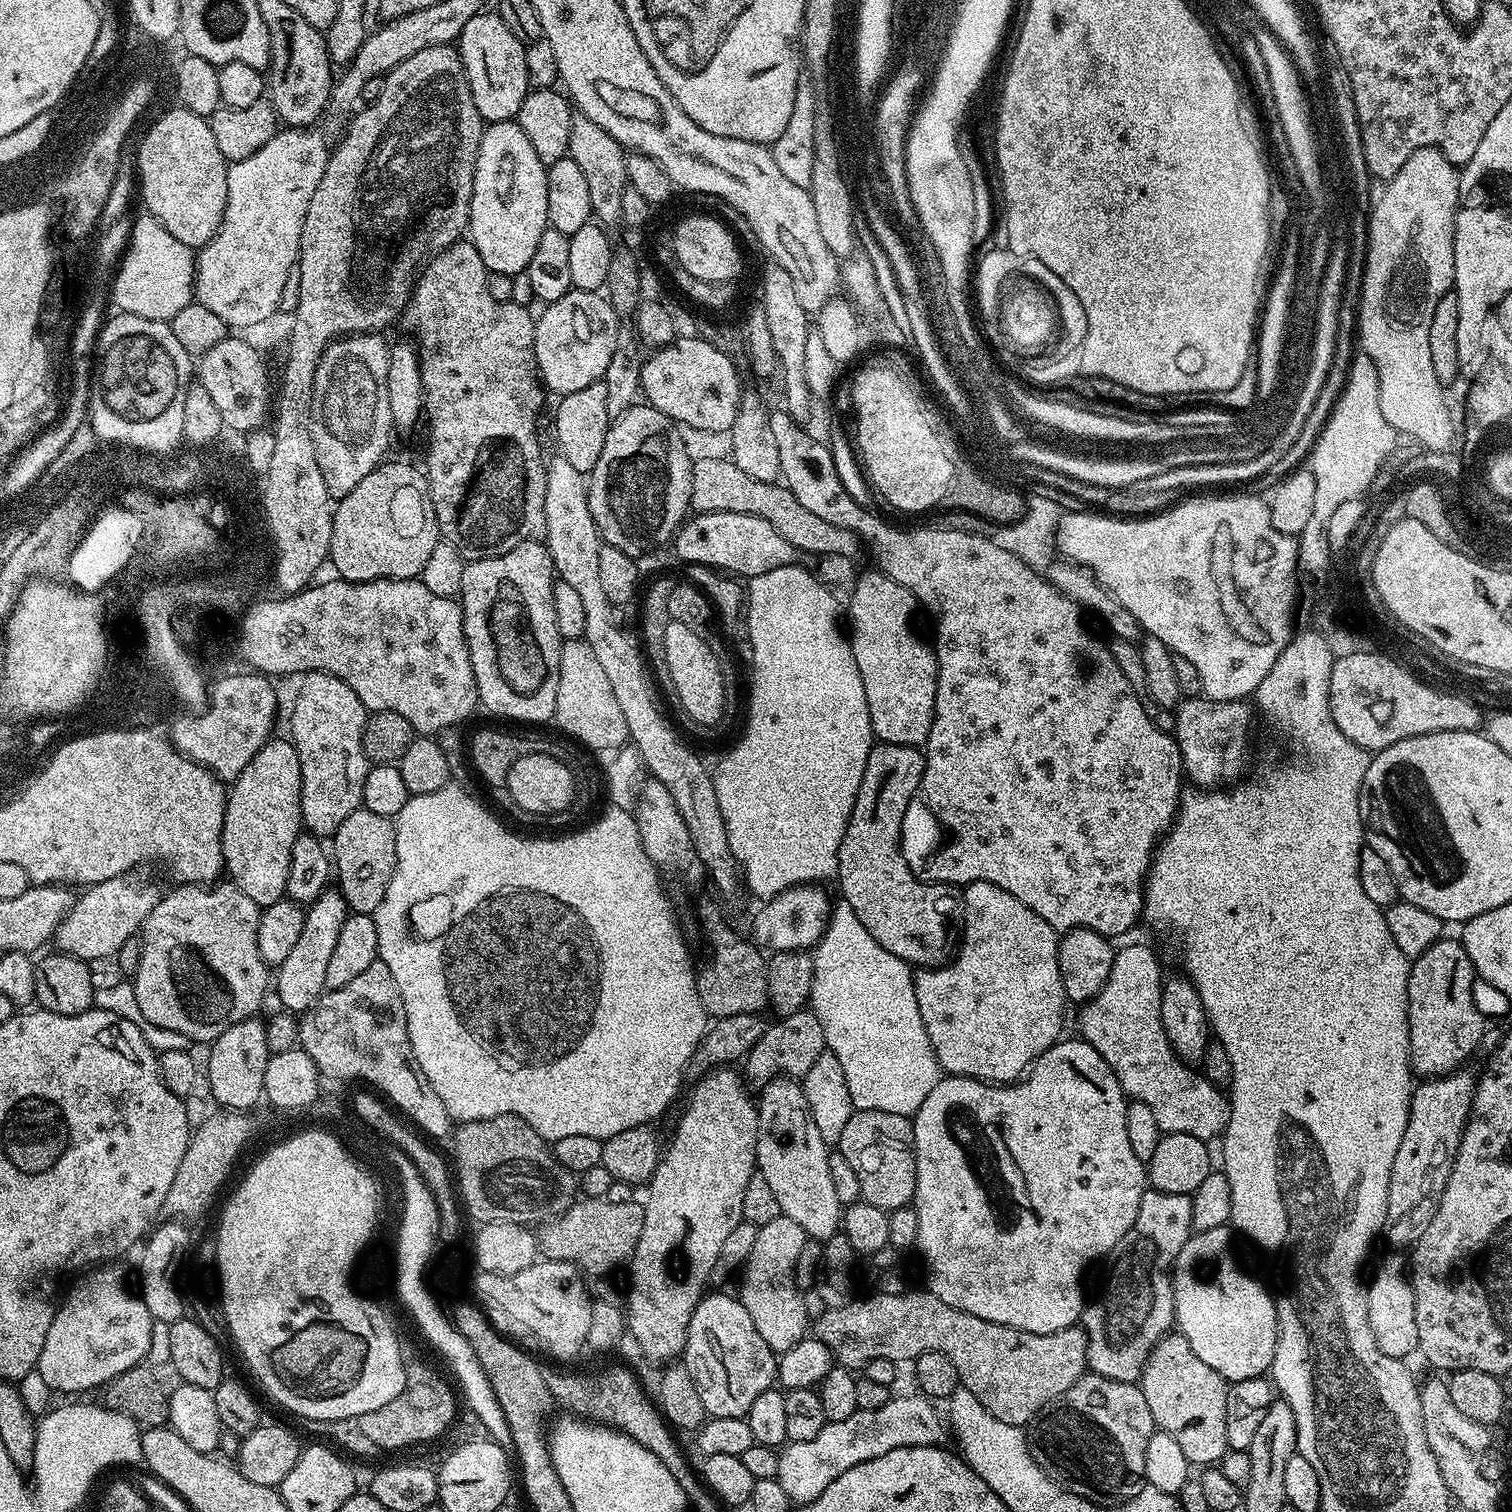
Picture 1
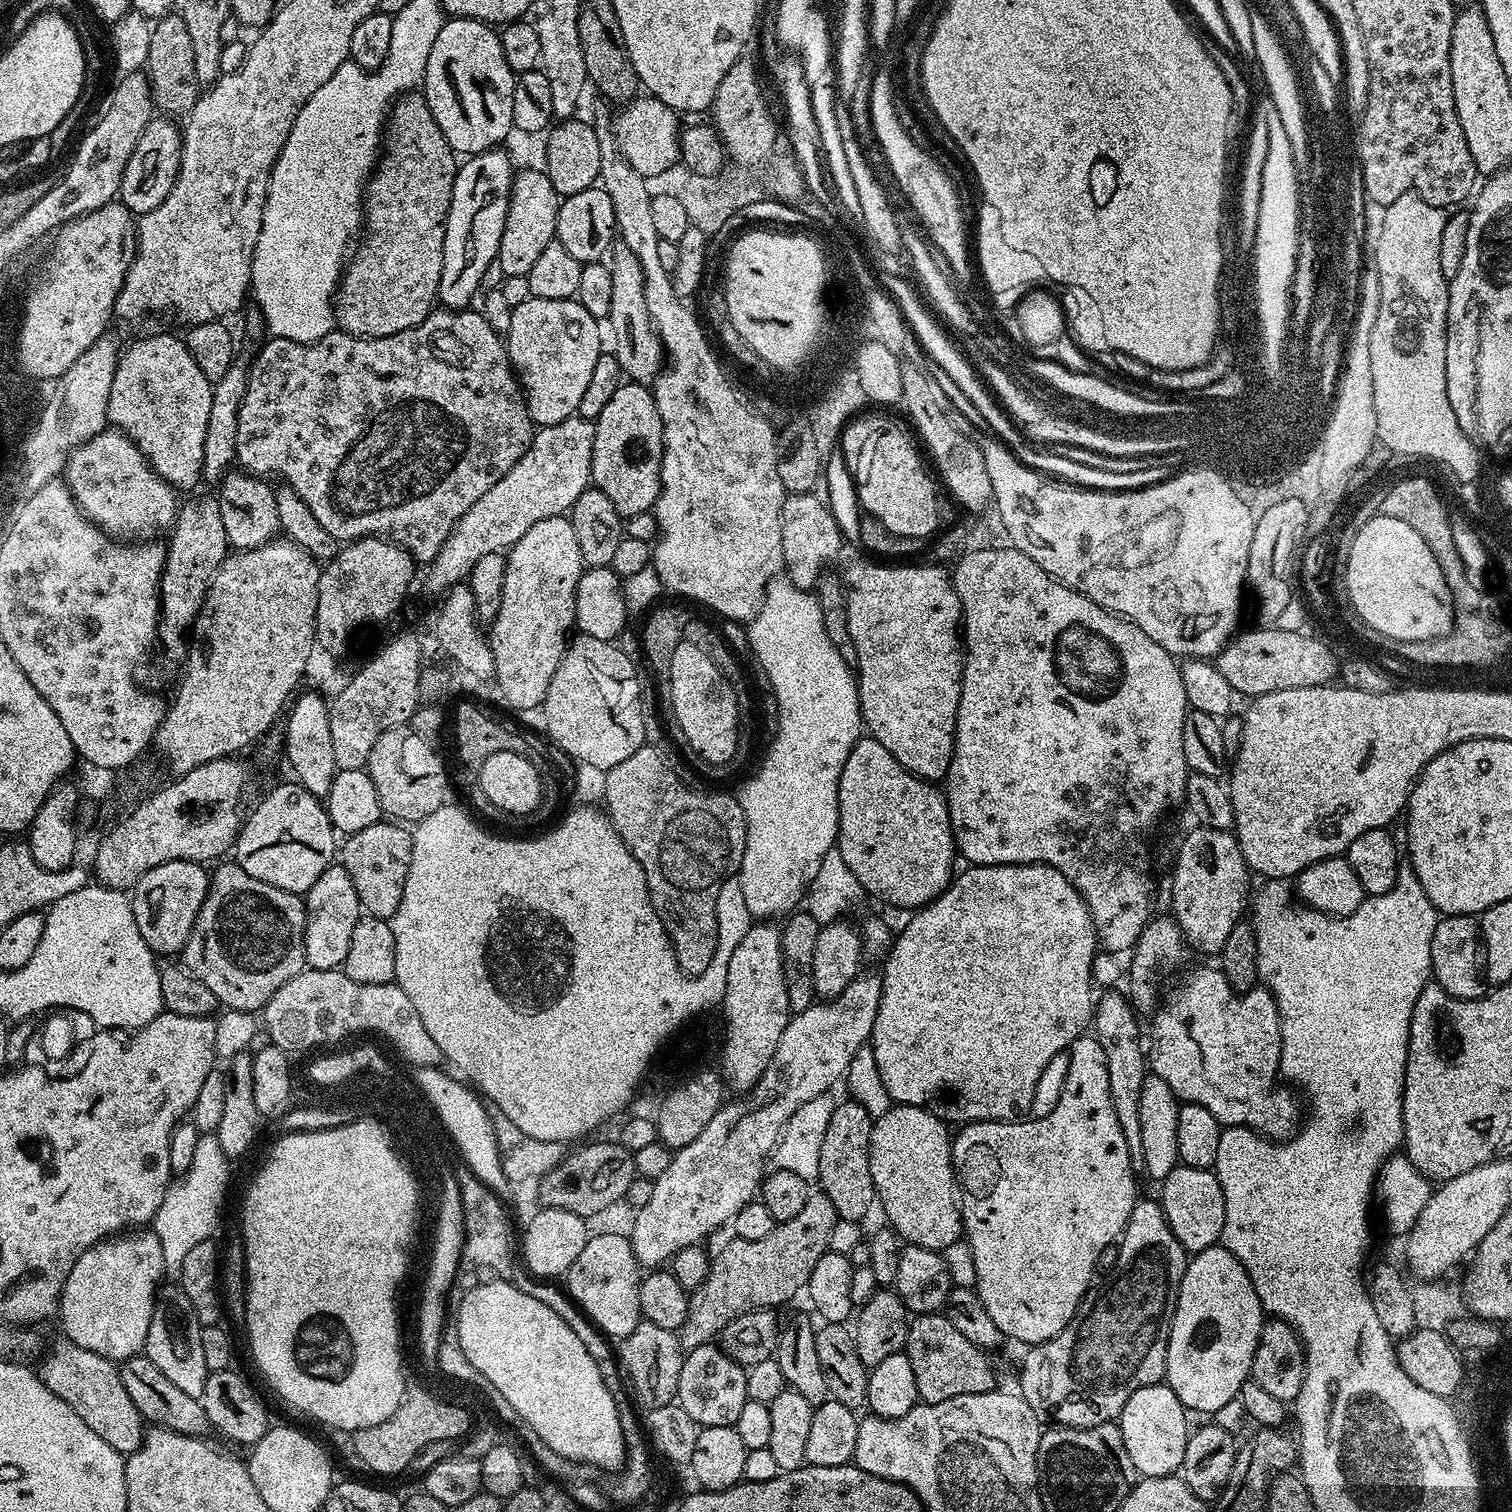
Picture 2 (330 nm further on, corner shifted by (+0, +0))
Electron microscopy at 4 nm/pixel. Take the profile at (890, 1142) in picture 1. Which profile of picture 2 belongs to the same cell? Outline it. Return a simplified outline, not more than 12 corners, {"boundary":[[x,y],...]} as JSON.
{"boundary":[[935,1111],[875,1117],[870,1178],[904,1244],[961,1239],[953,1137]]}

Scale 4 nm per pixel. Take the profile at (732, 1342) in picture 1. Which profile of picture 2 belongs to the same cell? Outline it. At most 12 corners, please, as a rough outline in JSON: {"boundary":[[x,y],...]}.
{"boundary":[[711,1342],[685,1355],[676,1400],[700,1428],[735,1426],[745,1365]]}

